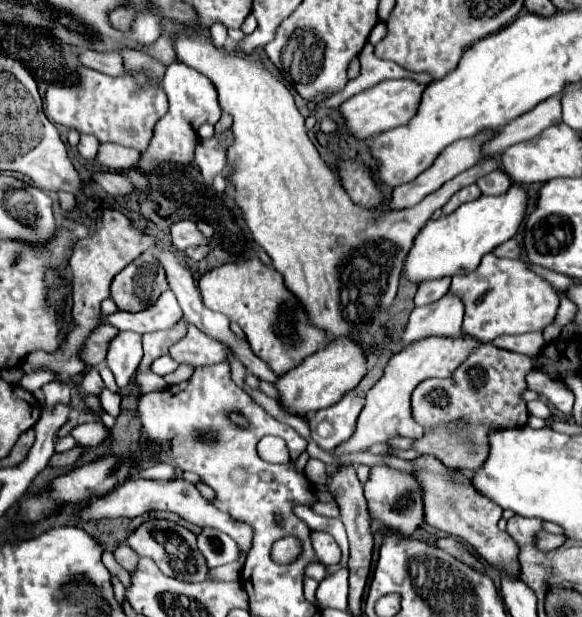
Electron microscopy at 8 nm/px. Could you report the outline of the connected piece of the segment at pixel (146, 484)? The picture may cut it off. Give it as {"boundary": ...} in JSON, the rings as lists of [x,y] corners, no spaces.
{"boundary":[[[129,479],[125,483],[119,483],[109,495],[103,495],[103,497],[83,505],[77,511],[77,519],[91,523],[91,521],[101,521],[101,519],[137,517],[137,515],[143,515],[147,511],[170,511],[181,515],[183,519],[187,519],[191,523],[195,521],[197,527],[215,527],[215,529],[227,533],[239,545],[241,555],[235,563],[231,563],[227,567],[219,567],[219,569],[211,571],[211,575],[217,581],[237,581],[239,579],[239,571],[243,567],[243,561],[247,559],[247,549],[251,549],[251,543],[253,543],[253,529],[245,521],[239,521],[239,519],[233,519],[231,515],[215,511],[215,507],[205,497],[201,497],[197,487],[189,481],[185,481],[185,479],[173,479],[169,483],[159,483],[159,481],[153,481],[153,479]]]}

